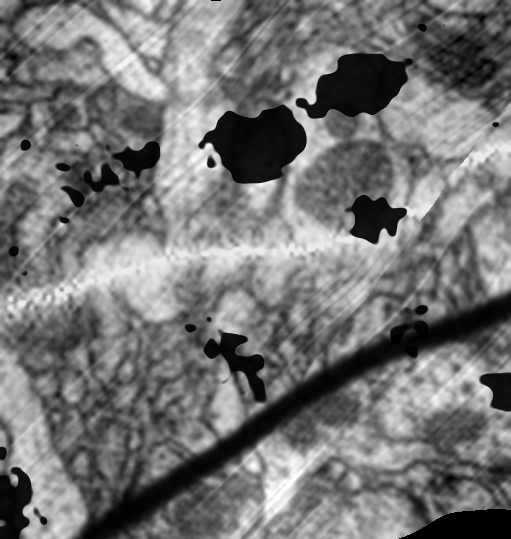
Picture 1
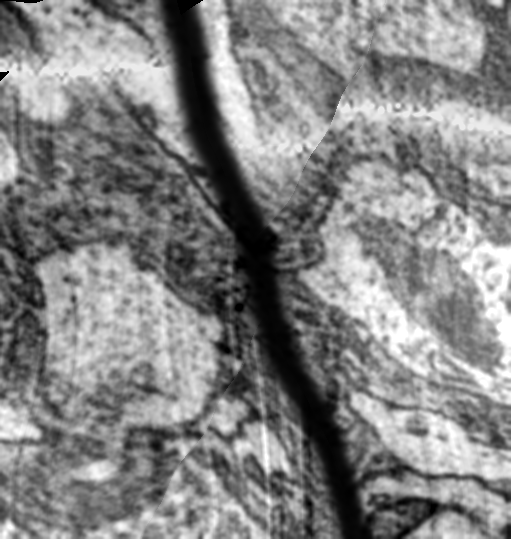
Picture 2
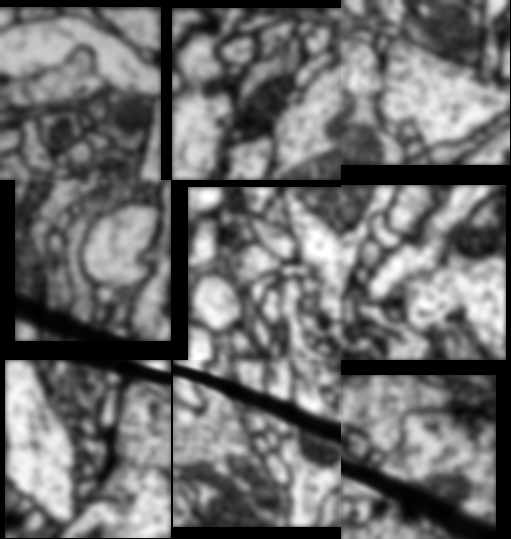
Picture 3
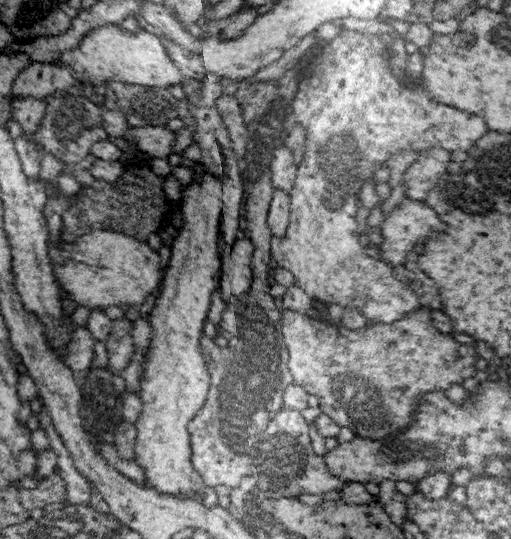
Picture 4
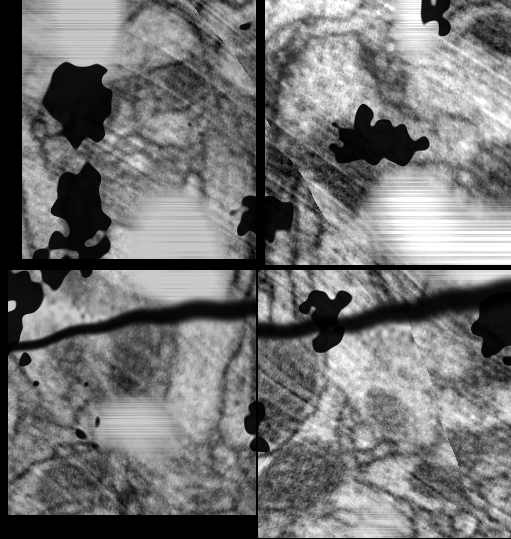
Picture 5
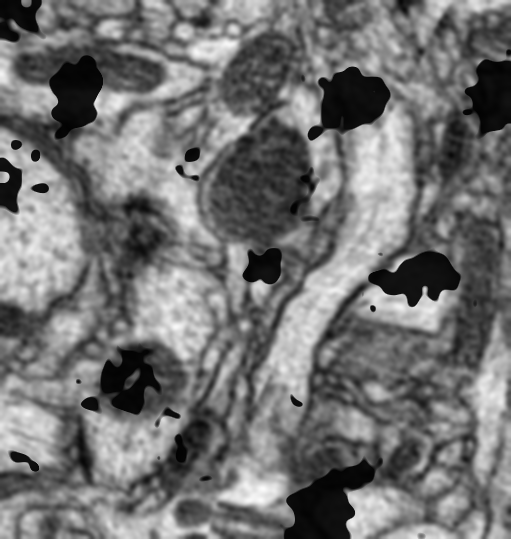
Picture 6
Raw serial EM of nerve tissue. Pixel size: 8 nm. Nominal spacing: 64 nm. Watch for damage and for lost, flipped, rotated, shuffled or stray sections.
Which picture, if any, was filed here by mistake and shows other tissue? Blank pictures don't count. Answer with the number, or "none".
2

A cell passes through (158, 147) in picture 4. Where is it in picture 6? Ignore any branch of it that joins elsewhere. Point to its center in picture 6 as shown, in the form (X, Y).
(353, 423)

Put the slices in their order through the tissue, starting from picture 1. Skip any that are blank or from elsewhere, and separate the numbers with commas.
1, 3, 6, 5, 4

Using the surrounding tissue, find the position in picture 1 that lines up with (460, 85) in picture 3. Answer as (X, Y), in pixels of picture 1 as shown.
(469, 110)

